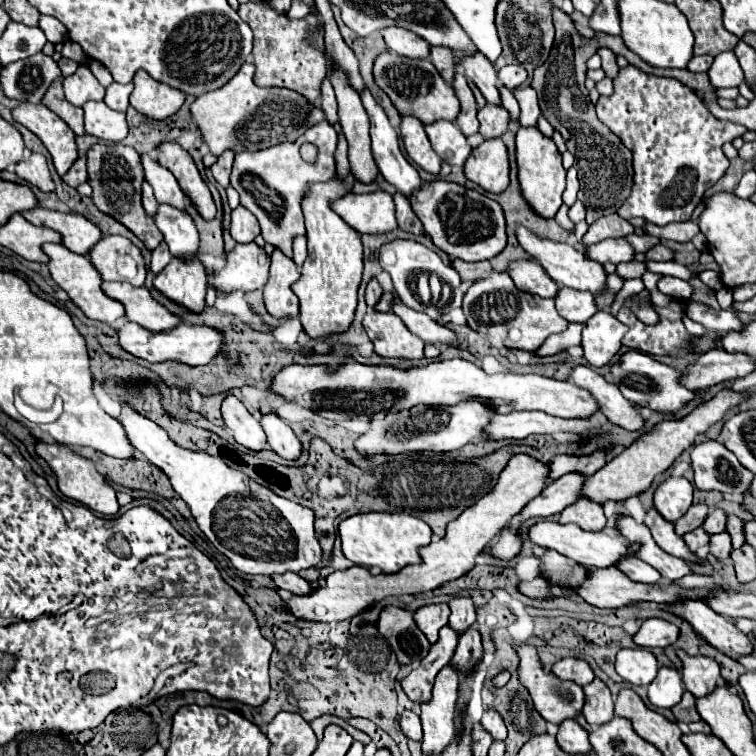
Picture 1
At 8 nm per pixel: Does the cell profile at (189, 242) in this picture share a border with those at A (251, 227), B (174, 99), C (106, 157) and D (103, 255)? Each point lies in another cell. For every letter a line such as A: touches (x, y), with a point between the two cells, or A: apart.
A: apart
B: apart
C: touches (158, 228)
D: apart

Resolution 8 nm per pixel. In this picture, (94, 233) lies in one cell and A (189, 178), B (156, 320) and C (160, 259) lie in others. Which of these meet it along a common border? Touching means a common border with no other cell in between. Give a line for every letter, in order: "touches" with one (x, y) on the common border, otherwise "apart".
A: apart
B: apart
C: apart

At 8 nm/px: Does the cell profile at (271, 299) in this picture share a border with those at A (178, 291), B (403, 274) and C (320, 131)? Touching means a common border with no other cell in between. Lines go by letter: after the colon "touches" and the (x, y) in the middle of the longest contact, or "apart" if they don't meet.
A: apart
B: apart
C: touches (283, 252)

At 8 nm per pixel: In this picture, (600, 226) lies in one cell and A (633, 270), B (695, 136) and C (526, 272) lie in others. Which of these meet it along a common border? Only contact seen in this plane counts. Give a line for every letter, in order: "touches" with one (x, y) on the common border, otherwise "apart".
A: apart
B: touches (621, 216)
C: apart

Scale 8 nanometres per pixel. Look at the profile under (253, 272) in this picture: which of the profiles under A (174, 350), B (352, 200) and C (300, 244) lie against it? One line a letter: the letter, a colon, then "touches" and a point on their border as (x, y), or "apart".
A: apart
B: apart
C: apart

